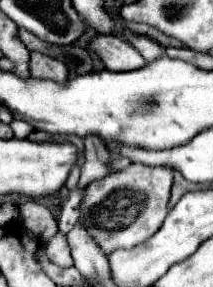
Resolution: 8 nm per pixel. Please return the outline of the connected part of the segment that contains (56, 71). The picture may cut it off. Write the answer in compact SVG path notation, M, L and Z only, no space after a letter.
M31 53L31 77L35 79L51 79L51 81L67 81L67 67L61 61L55 61L41 53Z

